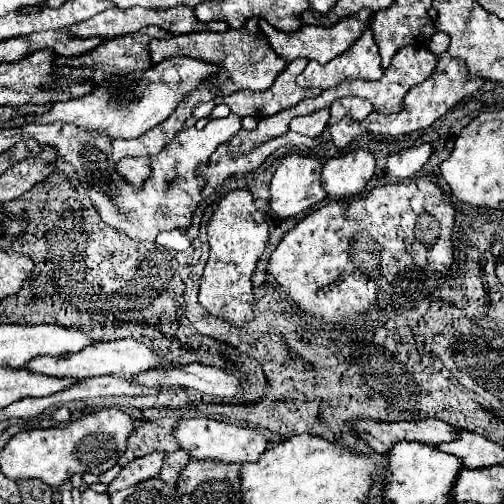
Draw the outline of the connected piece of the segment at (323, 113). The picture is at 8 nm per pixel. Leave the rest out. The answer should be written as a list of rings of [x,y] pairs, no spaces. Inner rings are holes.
[[[317,110],[315,114],[309,114],[309,116],[297,116],[291,120],[289,128],[293,132],[299,132],[303,136],[319,136],[325,126],[327,126],[327,120],[329,120],[329,110]]]

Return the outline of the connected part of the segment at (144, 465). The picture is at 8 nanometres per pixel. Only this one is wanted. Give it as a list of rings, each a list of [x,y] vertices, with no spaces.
[[[155,452],[155,454],[147,454],[143,458],[135,458],[133,462],[125,464],[121,468],[119,476],[109,484],[107,494],[115,492],[115,490],[129,488],[129,486],[135,486],[135,484],[139,484],[143,480],[149,480],[149,478],[157,476],[157,472],[163,466],[163,458],[165,458],[163,452]]]

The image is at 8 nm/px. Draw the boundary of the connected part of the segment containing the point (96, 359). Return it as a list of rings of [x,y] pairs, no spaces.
[[[127,338],[127,340],[113,340],[113,342],[95,342],[95,344],[89,344],[89,348],[83,348],[83,352],[75,352],[71,356],[37,356],[35,360],[31,360],[31,364],[23,368],[31,372],[39,372],[43,376],[67,376],[73,380],[85,380],[85,378],[103,376],[103,374],[127,378],[157,366],[159,366],[157,354],[153,354],[145,344],[139,344],[137,340]]]

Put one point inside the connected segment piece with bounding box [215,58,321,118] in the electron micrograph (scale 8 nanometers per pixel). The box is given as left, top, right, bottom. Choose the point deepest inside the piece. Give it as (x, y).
(284, 93)

